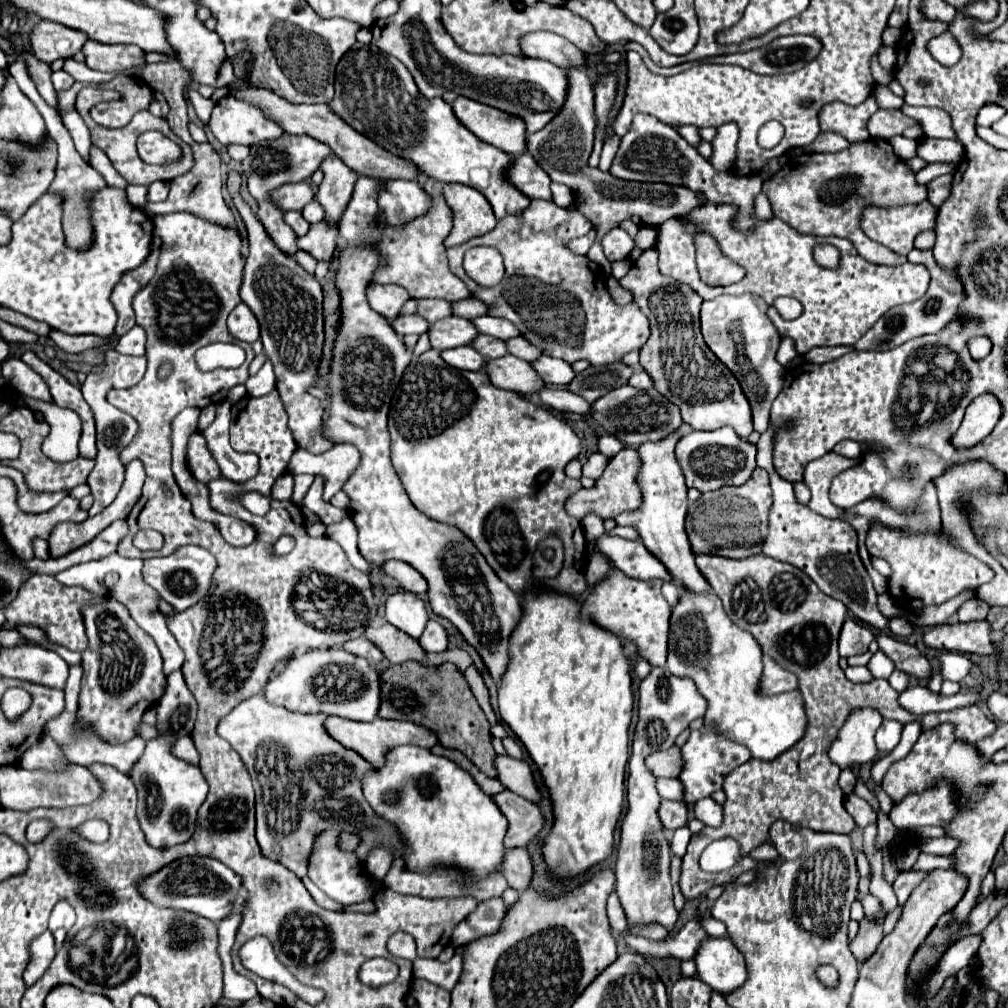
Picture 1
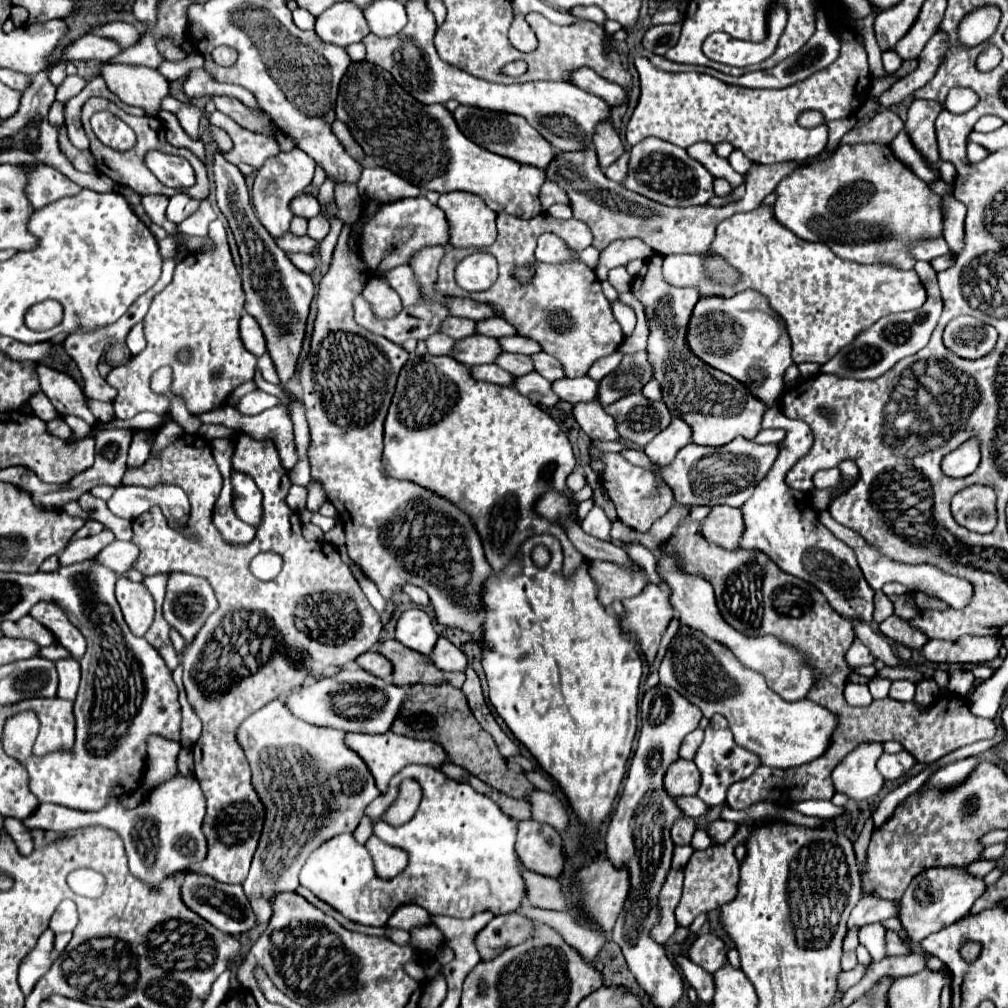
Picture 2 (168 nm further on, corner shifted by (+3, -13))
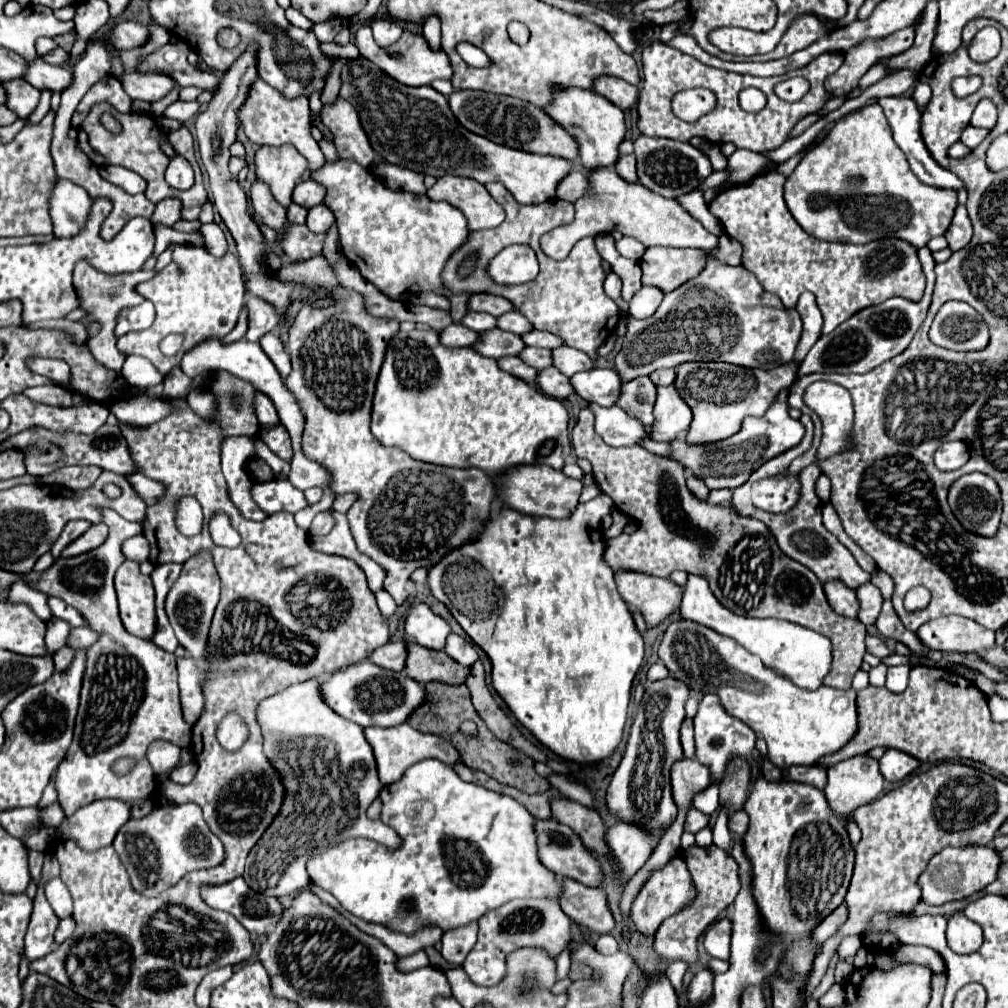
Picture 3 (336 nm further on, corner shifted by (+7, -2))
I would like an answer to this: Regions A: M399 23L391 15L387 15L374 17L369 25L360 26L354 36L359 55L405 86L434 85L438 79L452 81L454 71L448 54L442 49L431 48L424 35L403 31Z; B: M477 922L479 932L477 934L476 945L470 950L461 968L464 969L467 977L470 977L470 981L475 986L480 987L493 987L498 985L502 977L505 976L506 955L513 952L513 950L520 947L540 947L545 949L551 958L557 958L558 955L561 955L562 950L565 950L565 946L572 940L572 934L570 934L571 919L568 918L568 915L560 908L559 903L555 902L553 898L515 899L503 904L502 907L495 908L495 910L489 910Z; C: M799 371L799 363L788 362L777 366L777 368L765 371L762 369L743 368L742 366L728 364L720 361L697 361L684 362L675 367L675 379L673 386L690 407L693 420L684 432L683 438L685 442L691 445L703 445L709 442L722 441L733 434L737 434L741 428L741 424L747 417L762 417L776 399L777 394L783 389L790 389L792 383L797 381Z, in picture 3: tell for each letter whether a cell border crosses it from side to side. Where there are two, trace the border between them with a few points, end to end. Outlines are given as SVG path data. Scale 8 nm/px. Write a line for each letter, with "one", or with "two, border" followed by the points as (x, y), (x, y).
A: two, border (369, 24), (373, 39), (381, 46), (387, 46), (393, 42), (403, 31)
B: one
C: one

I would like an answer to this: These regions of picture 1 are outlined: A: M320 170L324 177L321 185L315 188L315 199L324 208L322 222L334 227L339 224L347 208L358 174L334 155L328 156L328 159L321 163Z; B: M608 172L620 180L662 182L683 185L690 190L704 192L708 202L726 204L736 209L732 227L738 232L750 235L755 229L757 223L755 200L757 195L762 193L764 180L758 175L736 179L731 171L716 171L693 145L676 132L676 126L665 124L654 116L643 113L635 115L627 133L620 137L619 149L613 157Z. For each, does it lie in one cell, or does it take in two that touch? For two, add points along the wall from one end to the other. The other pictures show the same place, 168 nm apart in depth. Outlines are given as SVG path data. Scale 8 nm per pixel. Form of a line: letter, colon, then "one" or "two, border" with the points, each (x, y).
A: one
B: one

